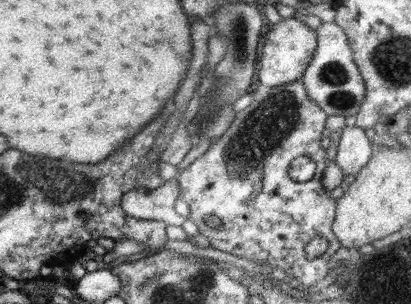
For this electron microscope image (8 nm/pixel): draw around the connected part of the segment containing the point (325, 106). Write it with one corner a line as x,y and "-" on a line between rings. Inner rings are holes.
322,22
315,32
317,33
315,53
301,78
306,94
329,117
332,115
344,115
346,118
357,116
362,99
366,97
366,85
353,59
347,35
339,25
336,25
336,22

